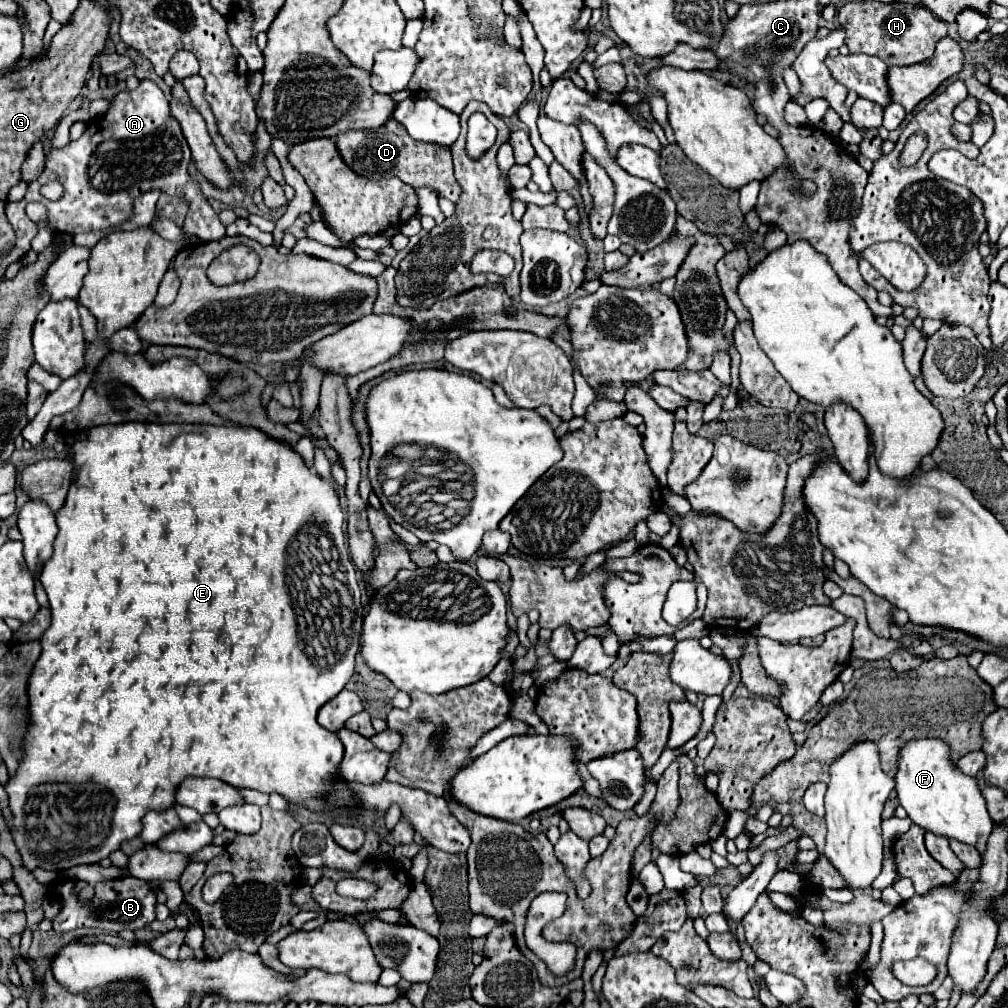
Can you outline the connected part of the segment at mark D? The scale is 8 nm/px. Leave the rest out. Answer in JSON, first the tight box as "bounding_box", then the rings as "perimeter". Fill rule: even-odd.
{"bounding_box":[336,118,462,202],"perimeter":[[[390,118],[384,126],[378,130],[348,130],[346,134],[336,136],[336,146],[344,158],[344,162],[360,176],[382,180],[396,176],[402,182],[410,184],[412,188],[434,188],[438,196],[458,202],[462,188],[458,186],[458,180],[454,178],[452,170],[452,154],[448,146],[434,146],[430,142],[414,142],[406,128],[394,118]]]}

